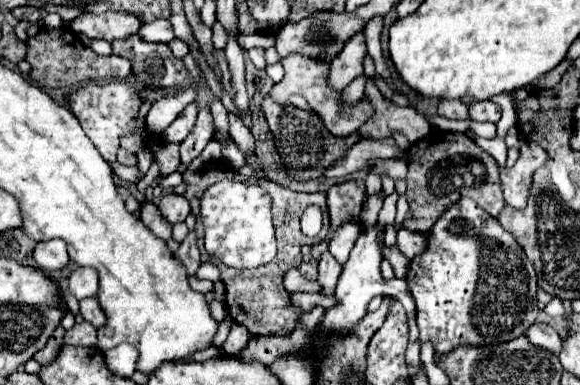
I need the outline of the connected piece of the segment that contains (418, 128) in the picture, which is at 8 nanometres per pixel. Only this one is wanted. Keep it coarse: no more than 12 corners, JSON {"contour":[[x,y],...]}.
{"contour":[[366,81],[374,107],[370,125],[358,133],[382,139],[398,131],[410,143],[430,133],[430,123],[412,107],[398,107]]}

